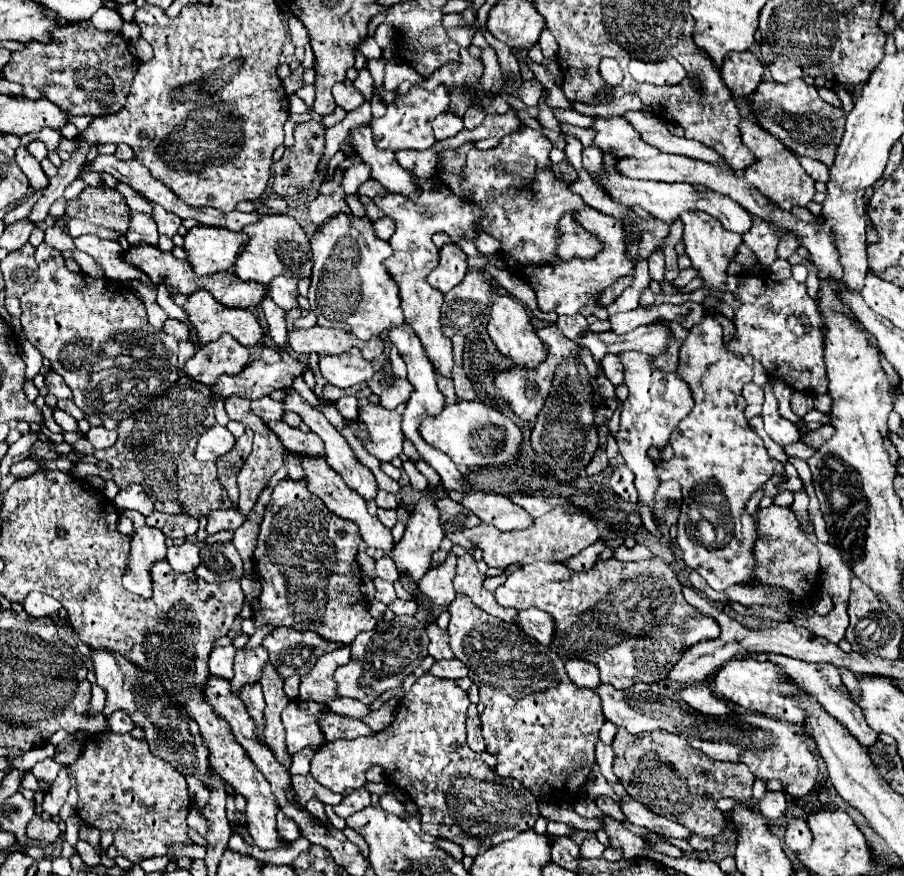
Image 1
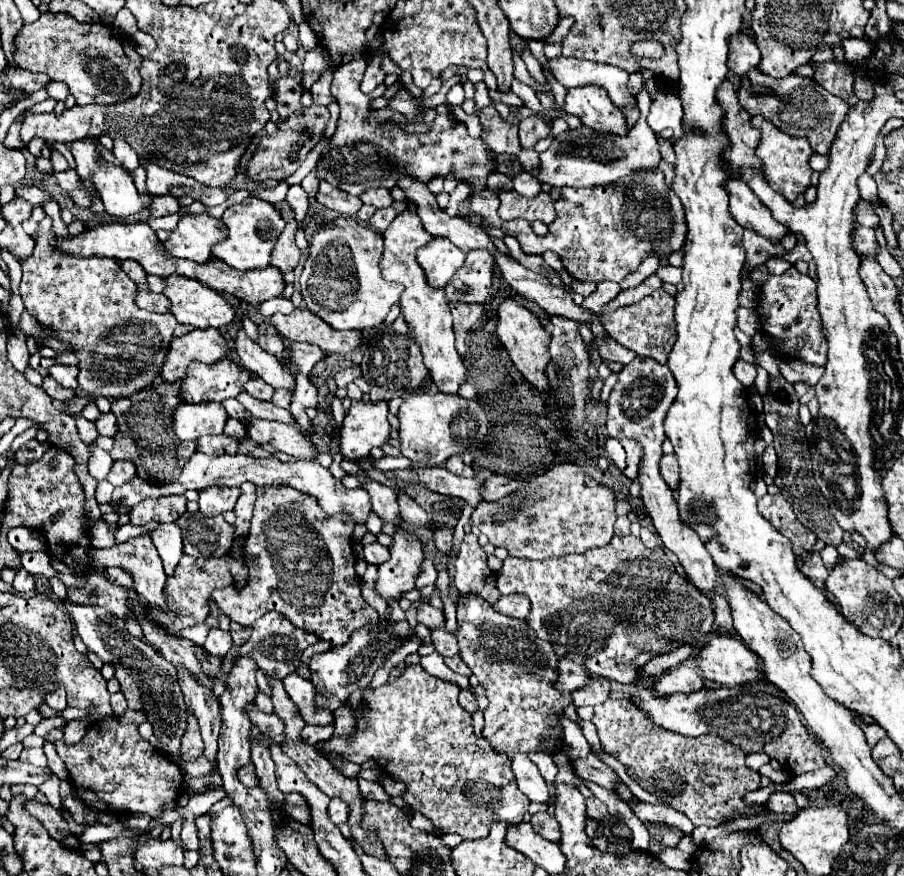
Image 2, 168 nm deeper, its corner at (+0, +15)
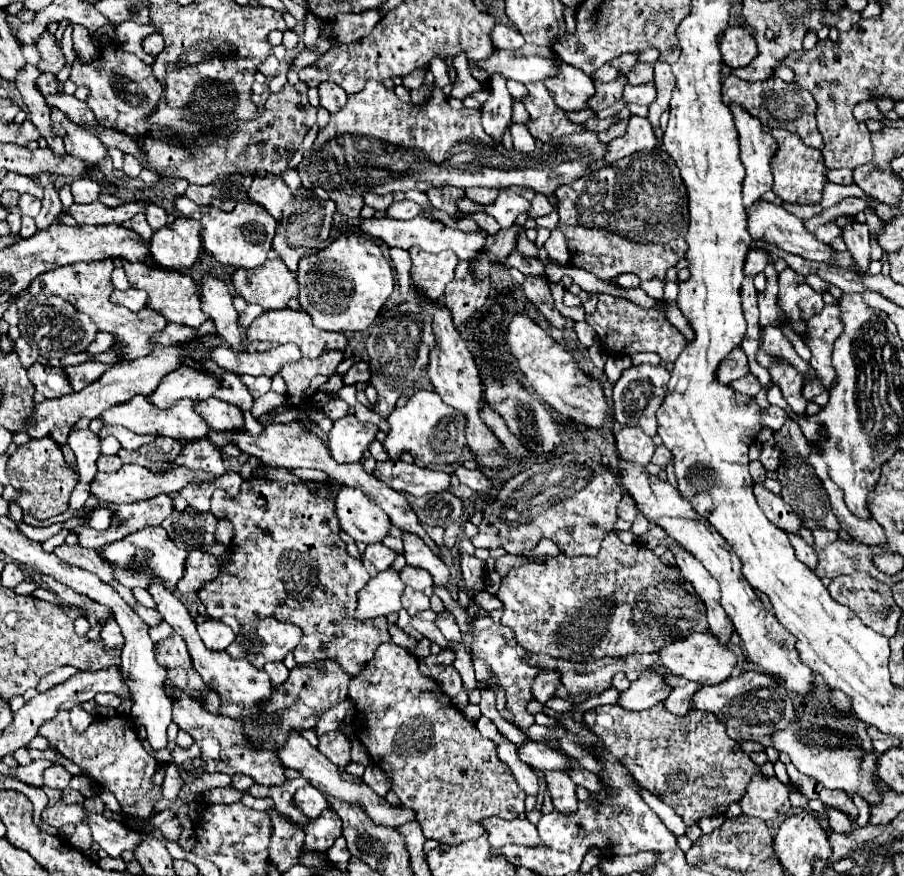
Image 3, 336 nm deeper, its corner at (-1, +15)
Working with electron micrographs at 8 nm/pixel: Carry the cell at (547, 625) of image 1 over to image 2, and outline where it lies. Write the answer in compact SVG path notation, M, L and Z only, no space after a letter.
M512 593L512 595L500 597L500 601L496 601L496 605L492 605L492 609L500 611L504 615L510 615L510 617L524 619L528 613L528 601L524 597L518 597L516 593Z

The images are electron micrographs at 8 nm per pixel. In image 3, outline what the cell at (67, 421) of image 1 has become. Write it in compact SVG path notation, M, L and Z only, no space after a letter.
M83 429L83 431L71 431L67 443L77 457L79 481L89 485L91 477L97 473L95 461L101 455L101 439L91 429Z

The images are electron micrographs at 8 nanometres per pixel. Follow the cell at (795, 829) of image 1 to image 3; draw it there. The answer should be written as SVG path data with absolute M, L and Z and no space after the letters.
M755 775L739 803L743 815L759 817L763 821L787 815L791 811L789 789L777 777L767 779L763 775Z

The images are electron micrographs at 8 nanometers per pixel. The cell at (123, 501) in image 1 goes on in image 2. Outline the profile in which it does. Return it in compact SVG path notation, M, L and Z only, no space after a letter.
M128 459L126 461L114 461L114 465L108 473L108 481L118 487L118 485L124 485L126 481L130 481L130 477L134 477L134 475L136 475L136 467L132 461L128 461Z

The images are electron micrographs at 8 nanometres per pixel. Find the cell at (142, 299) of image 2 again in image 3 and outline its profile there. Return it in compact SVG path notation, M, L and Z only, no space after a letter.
M127 289L127 291L115 291L111 293L111 301L115 301L117 305L123 305L131 311L141 311L147 307L147 293L139 291L139 289Z

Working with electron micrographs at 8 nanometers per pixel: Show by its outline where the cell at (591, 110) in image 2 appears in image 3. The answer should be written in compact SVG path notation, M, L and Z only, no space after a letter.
M565 65L561 69L561 77L553 77L549 81L545 81L551 97L555 99L555 103L563 109L563 111L581 111L581 109L589 109L587 101L595 95L595 85L593 79L589 75L585 75L583 71Z

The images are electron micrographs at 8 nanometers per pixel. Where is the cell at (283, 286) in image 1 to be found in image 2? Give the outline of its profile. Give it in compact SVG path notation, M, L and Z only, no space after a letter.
M288 201L274 203L274 207L280 211L282 219L286 221L286 227L282 229L282 233L278 237L278 243L276 243L274 251L272 251L272 265L278 267L282 273L288 273L298 265L298 257L300 257L300 249L294 243L294 233L298 229L298 223L296 223L294 211L288 205Z

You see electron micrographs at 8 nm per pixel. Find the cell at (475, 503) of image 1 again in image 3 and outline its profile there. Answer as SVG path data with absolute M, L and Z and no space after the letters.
M379 461L373 473L377 479L401 493L411 493L415 497L427 493L441 493L451 485L451 475L439 469L419 467L405 461Z

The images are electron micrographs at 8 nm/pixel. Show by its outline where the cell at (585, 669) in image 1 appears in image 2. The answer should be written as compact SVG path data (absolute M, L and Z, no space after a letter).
M560 659L558 663L558 679L554 681L554 687L560 691L574 691L578 687L582 687L582 683L588 681L588 673L586 669L582 669L582 665L574 665L574 661L566 661Z

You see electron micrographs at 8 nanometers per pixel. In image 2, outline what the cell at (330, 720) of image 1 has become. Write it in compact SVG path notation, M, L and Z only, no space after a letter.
M296 671L286 675L282 679L284 683L284 689L288 693L288 697L294 701L294 705L298 707L298 713L300 717L306 721L306 723L312 723L312 725L328 725L334 721L334 715L332 713L324 713L324 711L316 711L314 707L314 687L310 685L308 679L300 677Z

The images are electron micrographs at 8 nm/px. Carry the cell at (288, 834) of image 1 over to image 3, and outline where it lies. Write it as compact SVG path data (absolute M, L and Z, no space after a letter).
M315 787L297 789L297 793L293 797L293 803L295 803L297 809L301 809L305 813L305 817L309 821L319 817L319 813L327 807L327 801L325 801L323 793L319 793L319 789L315 789Z

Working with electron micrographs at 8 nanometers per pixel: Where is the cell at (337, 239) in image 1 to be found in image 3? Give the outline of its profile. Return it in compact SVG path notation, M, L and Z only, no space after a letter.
M339 233L329 247L301 257L297 281L301 309L313 317L313 325L337 333L365 331L395 289L393 269L379 245L357 233Z

